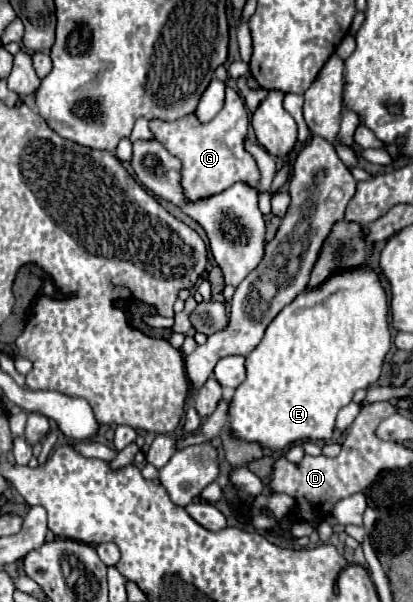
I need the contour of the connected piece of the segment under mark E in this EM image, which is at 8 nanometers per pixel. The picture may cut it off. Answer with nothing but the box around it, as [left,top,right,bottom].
[229,264,391,450]

